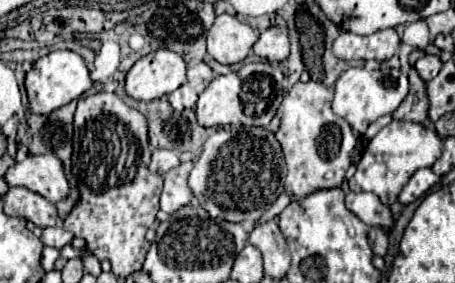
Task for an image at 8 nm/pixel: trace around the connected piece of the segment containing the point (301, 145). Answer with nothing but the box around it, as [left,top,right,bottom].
[276,82,354,198]

